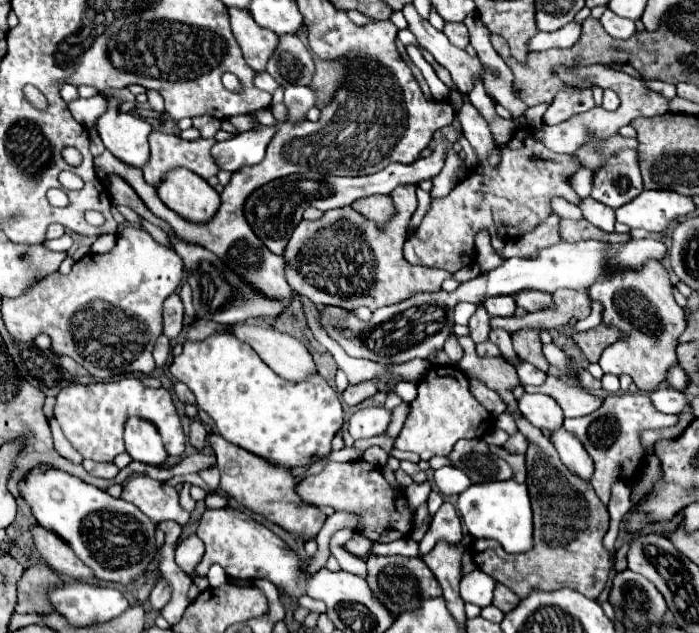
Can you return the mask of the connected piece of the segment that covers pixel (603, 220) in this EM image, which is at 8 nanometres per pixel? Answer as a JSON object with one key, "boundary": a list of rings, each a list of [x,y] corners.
{"boundary":[[[587,197],[579,203],[581,211],[583,211],[583,217],[593,223],[595,227],[603,229],[603,231],[613,231],[613,225],[615,225],[615,211],[607,205],[601,205],[599,201],[595,201],[593,197]]]}

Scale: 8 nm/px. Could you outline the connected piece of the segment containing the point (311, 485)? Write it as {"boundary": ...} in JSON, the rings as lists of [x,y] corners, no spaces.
{"boundary":[[[353,461],[353,463],[329,463],[319,475],[305,477],[297,493],[307,503],[315,505],[331,505],[335,511],[351,511],[363,519],[361,533],[371,541],[389,543],[401,537],[407,537],[413,527],[413,511],[407,505],[405,495],[391,489],[389,483],[383,479],[381,469],[367,461]]]}

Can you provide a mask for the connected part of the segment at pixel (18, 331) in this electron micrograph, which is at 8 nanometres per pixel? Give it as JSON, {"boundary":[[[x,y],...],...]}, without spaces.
{"boundary":[[[123,227],[117,235],[117,245],[103,255],[89,253],[79,259],[69,275],[51,273],[41,279],[33,289],[27,289],[23,297],[5,297],[1,303],[1,315],[7,331],[17,341],[31,341],[39,333],[47,333],[51,337],[51,349],[57,355],[67,355],[83,365],[93,377],[109,379],[113,375],[129,375],[143,373],[149,375],[155,369],[153,361],[153,345],[155,339],[163,333],[161,309],[163,301],[175,293],[183,277],[183,261],[181,257],[159,245],[145,229]]]}

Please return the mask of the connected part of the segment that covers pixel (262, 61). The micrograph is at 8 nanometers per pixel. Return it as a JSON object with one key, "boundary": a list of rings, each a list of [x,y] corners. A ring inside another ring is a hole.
{"boundary":[[[229,9],[231,17],[231,31],[243,51],[243,57],[251,69],[257,73],[267,69],[267,59],[277,49],[279,37],[273,31],[259,27],[247,9]]]}

